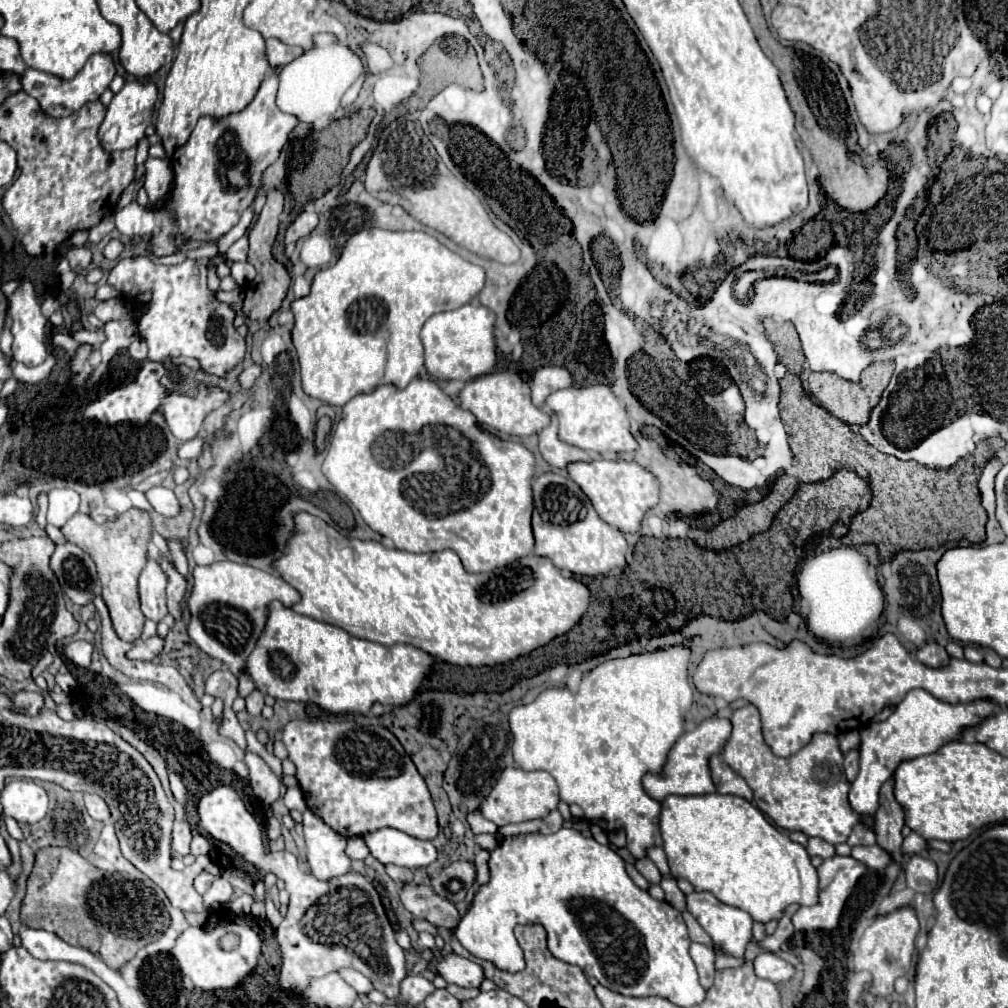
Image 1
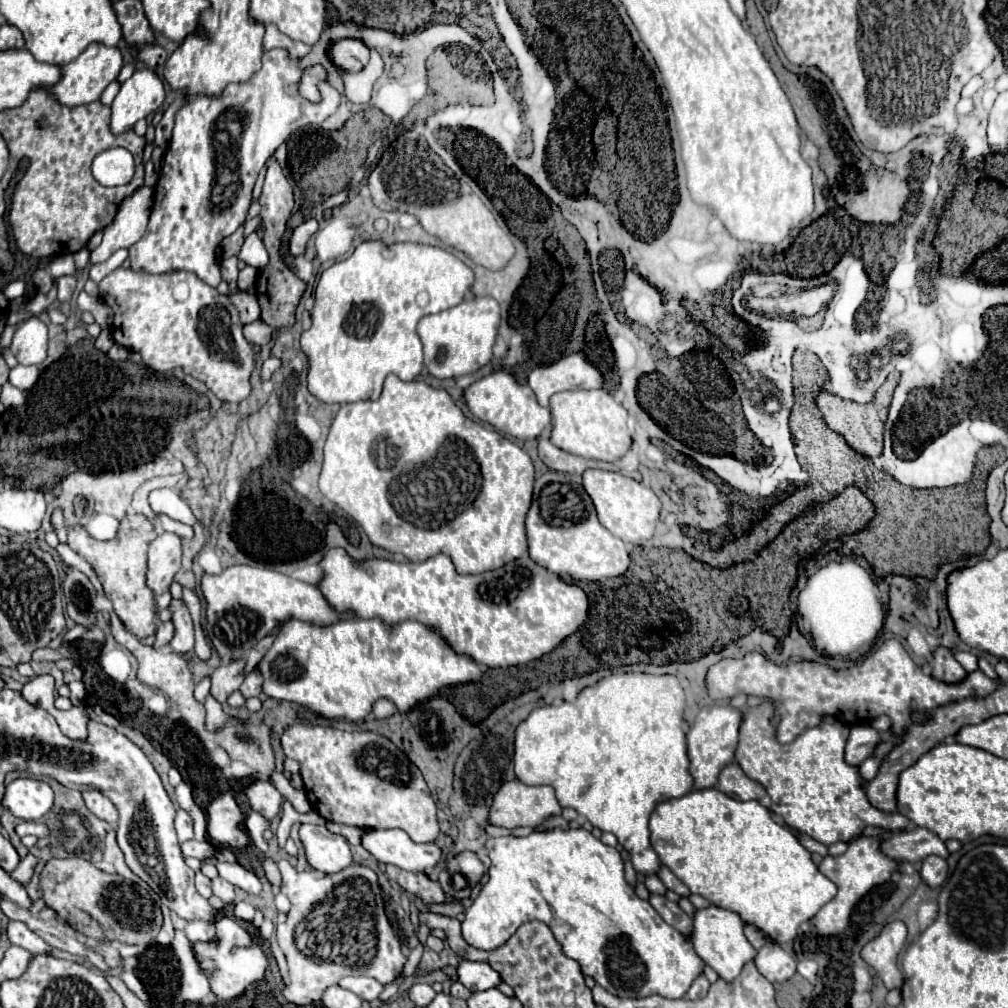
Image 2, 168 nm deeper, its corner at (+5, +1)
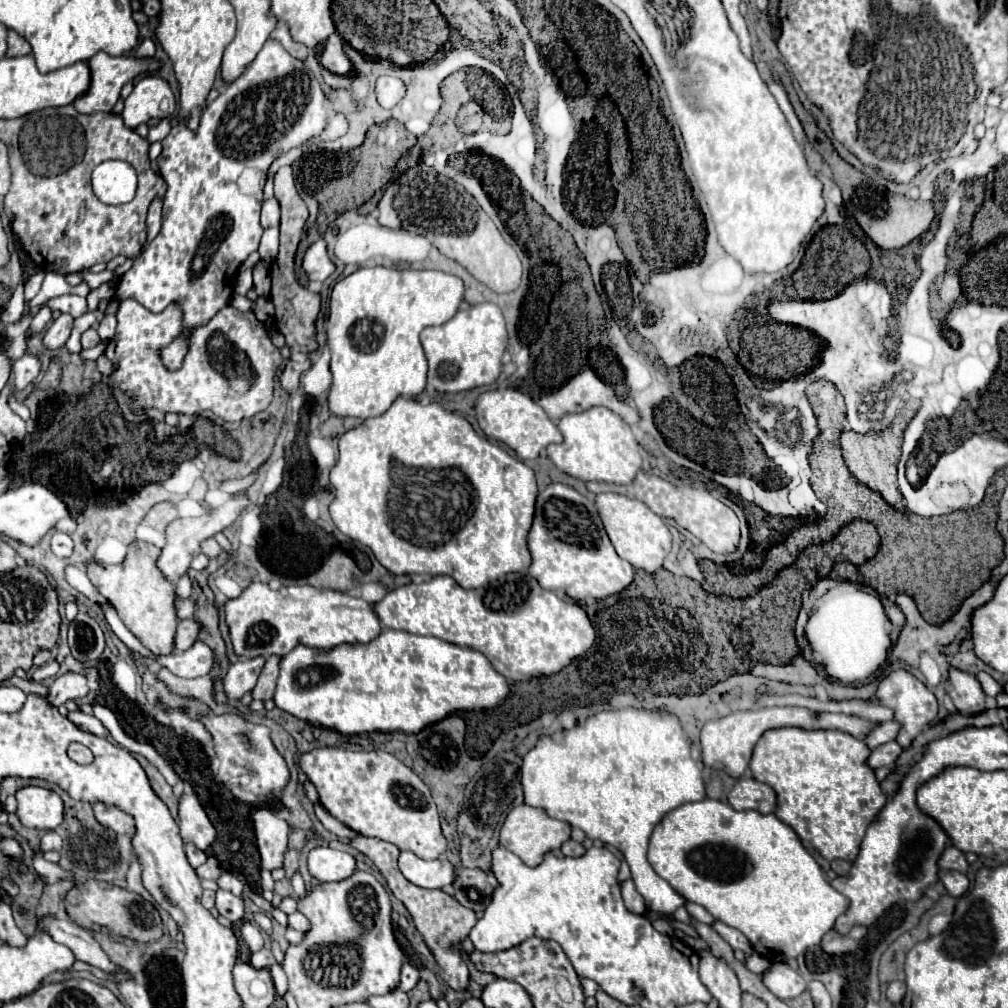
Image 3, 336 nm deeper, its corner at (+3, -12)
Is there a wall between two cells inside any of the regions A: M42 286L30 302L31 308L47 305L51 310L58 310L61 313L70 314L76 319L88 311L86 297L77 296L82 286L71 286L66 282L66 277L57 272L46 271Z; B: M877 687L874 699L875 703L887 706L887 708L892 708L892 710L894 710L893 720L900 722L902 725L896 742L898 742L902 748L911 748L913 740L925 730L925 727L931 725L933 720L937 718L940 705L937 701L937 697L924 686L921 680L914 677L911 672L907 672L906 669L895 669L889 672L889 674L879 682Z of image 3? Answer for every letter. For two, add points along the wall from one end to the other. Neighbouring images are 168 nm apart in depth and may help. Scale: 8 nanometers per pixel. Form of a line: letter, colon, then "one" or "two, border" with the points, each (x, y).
A: two, border (76, 295), (71, 293), (61, 294), (49, 299), (45, 303)
B: one

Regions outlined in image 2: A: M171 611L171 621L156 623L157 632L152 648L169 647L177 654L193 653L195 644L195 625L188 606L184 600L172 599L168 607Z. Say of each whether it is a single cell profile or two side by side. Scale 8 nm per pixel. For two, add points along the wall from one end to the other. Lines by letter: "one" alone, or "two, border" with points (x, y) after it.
A: two, border (171, 621), (173, 634), (168, 646)

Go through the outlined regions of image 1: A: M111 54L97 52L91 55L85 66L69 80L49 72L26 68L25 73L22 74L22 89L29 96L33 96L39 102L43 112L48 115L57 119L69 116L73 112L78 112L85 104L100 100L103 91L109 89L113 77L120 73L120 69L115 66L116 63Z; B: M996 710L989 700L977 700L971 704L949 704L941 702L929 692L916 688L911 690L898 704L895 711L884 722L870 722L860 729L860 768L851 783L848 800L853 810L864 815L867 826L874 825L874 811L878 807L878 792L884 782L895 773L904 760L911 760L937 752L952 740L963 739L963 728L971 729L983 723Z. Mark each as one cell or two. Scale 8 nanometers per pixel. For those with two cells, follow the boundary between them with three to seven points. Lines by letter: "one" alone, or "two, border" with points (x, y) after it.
A: one
B: one

